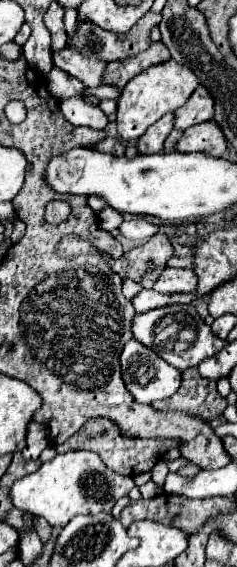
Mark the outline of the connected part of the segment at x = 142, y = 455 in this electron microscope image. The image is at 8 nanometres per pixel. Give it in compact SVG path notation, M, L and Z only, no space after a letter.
M92 419L86 421L86 425L72 435L66 443L56 445L58 453L66 453L72 449L86 449L86 451L94 451L102 457L102 461L116 473L122 475L140 475L150 471L168 449L172 449L172 441L142 441L142 439L128 439L128 437L120 437L120 431L116 429L116 425L112 425L112 421L104 421L104 419Z

